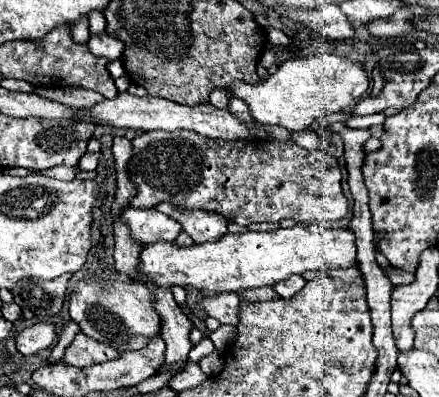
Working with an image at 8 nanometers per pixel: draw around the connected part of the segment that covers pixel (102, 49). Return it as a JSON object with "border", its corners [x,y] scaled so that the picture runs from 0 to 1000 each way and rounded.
{"border":[[[228,83],[228,88],[210,88],[205,103],[200,103],[200,128],[219,144],[237,144],[246,154],[260,154],[260,149],[273,149],[278,139],[278,103],[264,103],[260,93],[241,88],[241,83]]]}

